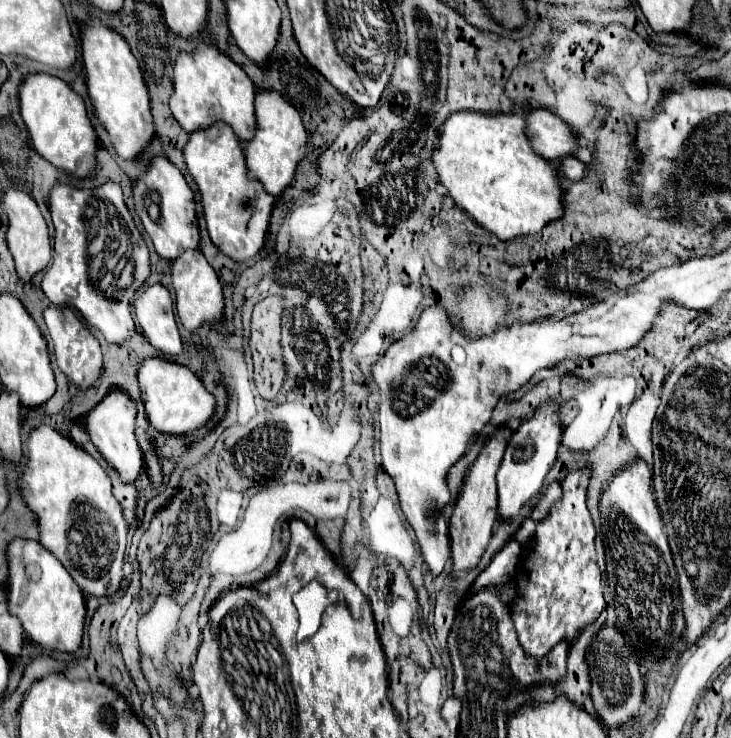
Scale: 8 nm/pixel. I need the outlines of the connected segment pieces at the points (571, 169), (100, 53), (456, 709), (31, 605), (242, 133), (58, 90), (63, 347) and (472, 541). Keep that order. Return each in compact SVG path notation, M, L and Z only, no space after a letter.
M566 155L566 159L560 159L560 173L572 181L580 181L586 175L586 165L580 163L574 155Z
M92 17L82 27L82 61L94 115L108 131L116 153L122 159L134 159L154 135L150 97L138 61L130 53L128 43L124 43L124 37L108 29L98 17Z
M449 697L443 704L440 713L444 721L448 722L453 718L459 717L462 710L462 702L456 697Z
M14 539L6 549L8 559L8 611L16 615L26 635L42 647L74 653L82 645L86 603L80 587L64 565L34 539Z
M200 43L192 53L178 53L174 63L174 93L170 99L170 111L186 133L208 127L208 123L212 125L214 121L224 121L234 129L240 141L252 139L256 131L254 95L254 83L248 79L244 69L238 63L232 63L232 59L218 51L216 45Z
M30 73L20 85L20 111L30 133L32 147L54 167L76 177L90 177L96 163L96 133L86 117L84 101L70 85L48 73Z
M50 305L44 309L44 319L46 319L46 327L54 341L56 365L60 367L62 373L66 373L66 377L74 385L88 389L98 379L98 375L102 371L102 351L100 351L98 339L84 327L84 323L76 317L76 313L70 307Z
M500 427L498 435L492 435L484 443L480 455L470 465L470 469L464 477L464 485L460 489L460 497L458 497L456 507L454 507L454 515L450 519L450 545L452 545L452 569L454 569L454 573L474 569L480 563L480 557L482 557L482 553L484 553L484 549L492 537L494 523L498 521L496 471L500 467L504 451L506 451L508 437L510 435L506 435L506 429Z

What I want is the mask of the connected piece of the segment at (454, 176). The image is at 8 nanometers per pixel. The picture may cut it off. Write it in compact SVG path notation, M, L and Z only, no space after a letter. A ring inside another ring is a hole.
M452 113L442 125L438 145L430 157L438 173L438 183L448 189L454 203L502 241L538 233L544 225L562 217L562 185L558 173L528 145L524 117L520 115Z

